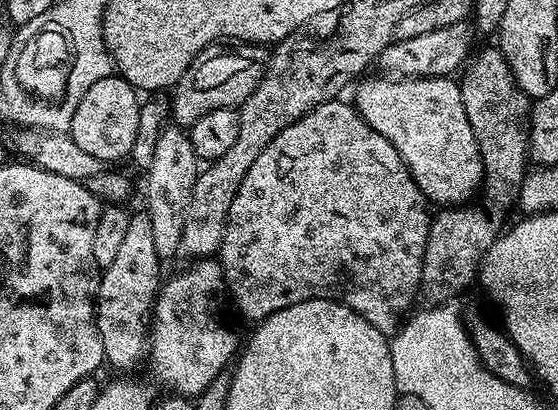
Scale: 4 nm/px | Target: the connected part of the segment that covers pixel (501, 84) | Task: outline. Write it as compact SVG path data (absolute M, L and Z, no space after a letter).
M492 45L479 50L471 55L458 81L462 108L466 108L466 120L470 120L470 128L474 128L474 140L478 140L480 145L484 165L482 193L471 204L445 206L431 215L426 252L422 260L420 290L432 304L451 303L451 298L458 297L471 282L477 281L484 254L502 233L504 213L517 205L522 180L530 166L527 120L530 99L522 92L522 88L518 88L512 69L500 49Z

